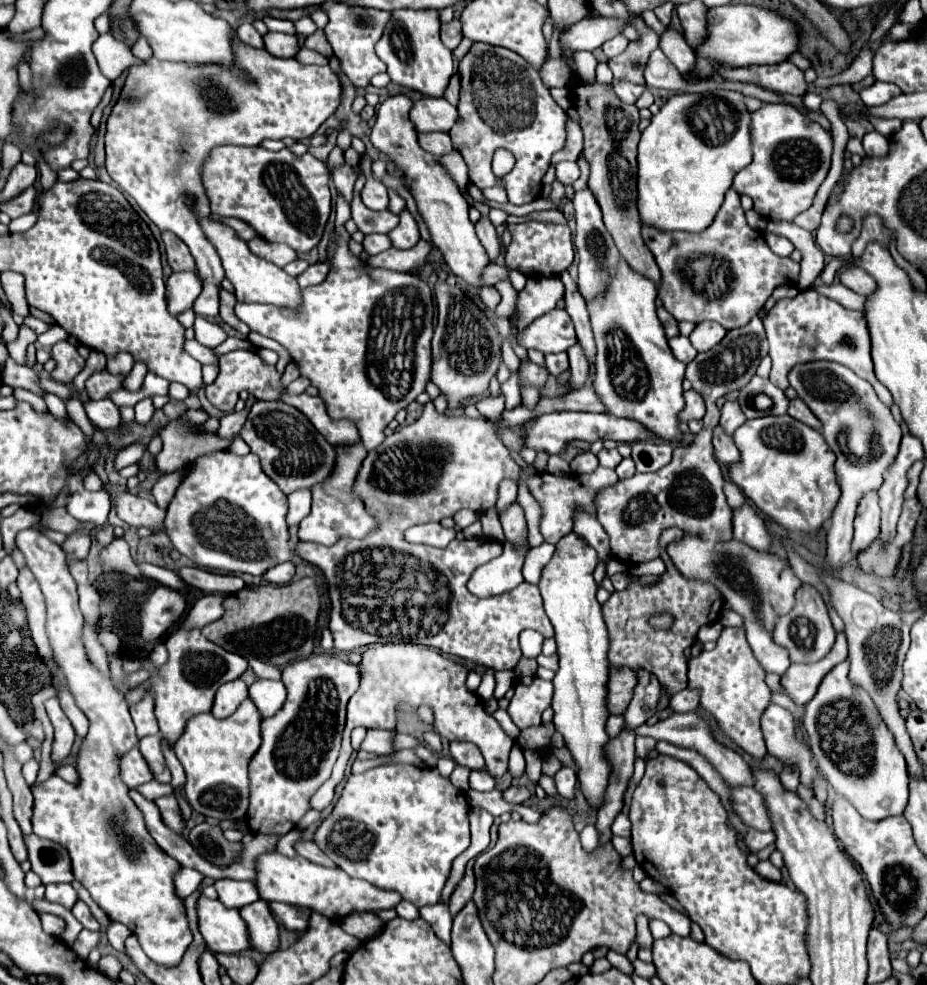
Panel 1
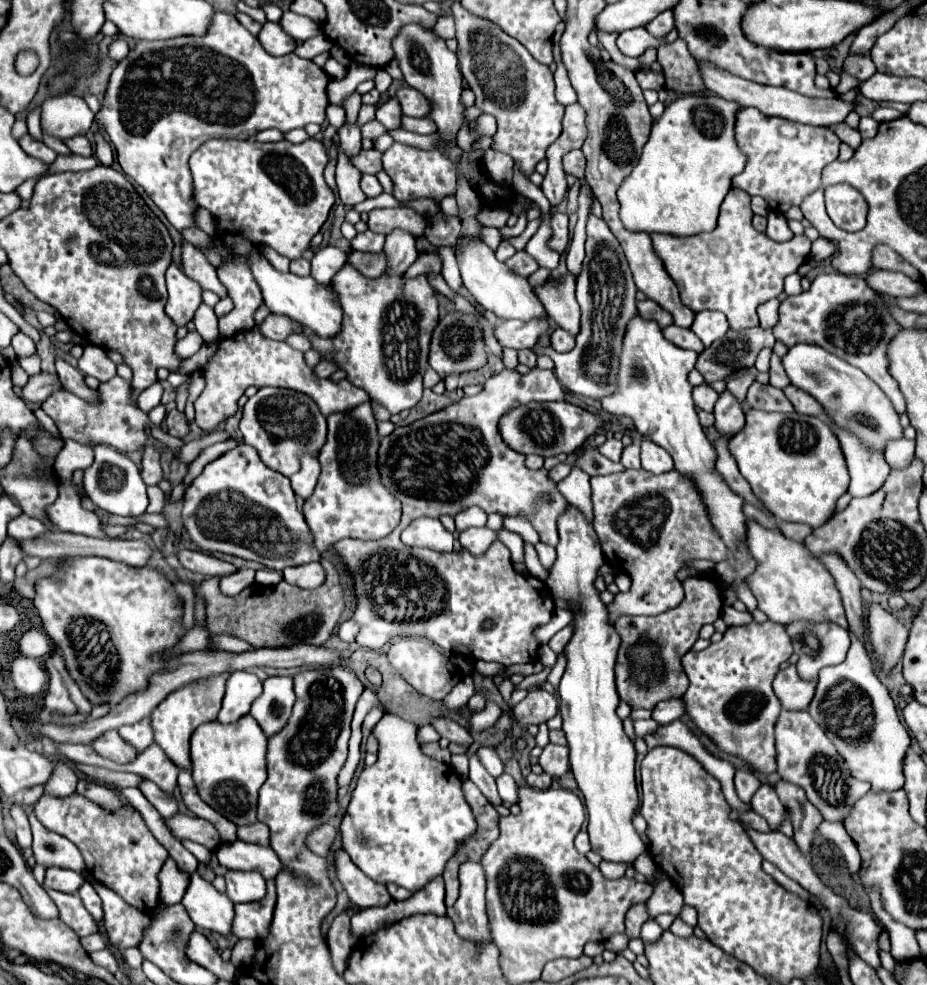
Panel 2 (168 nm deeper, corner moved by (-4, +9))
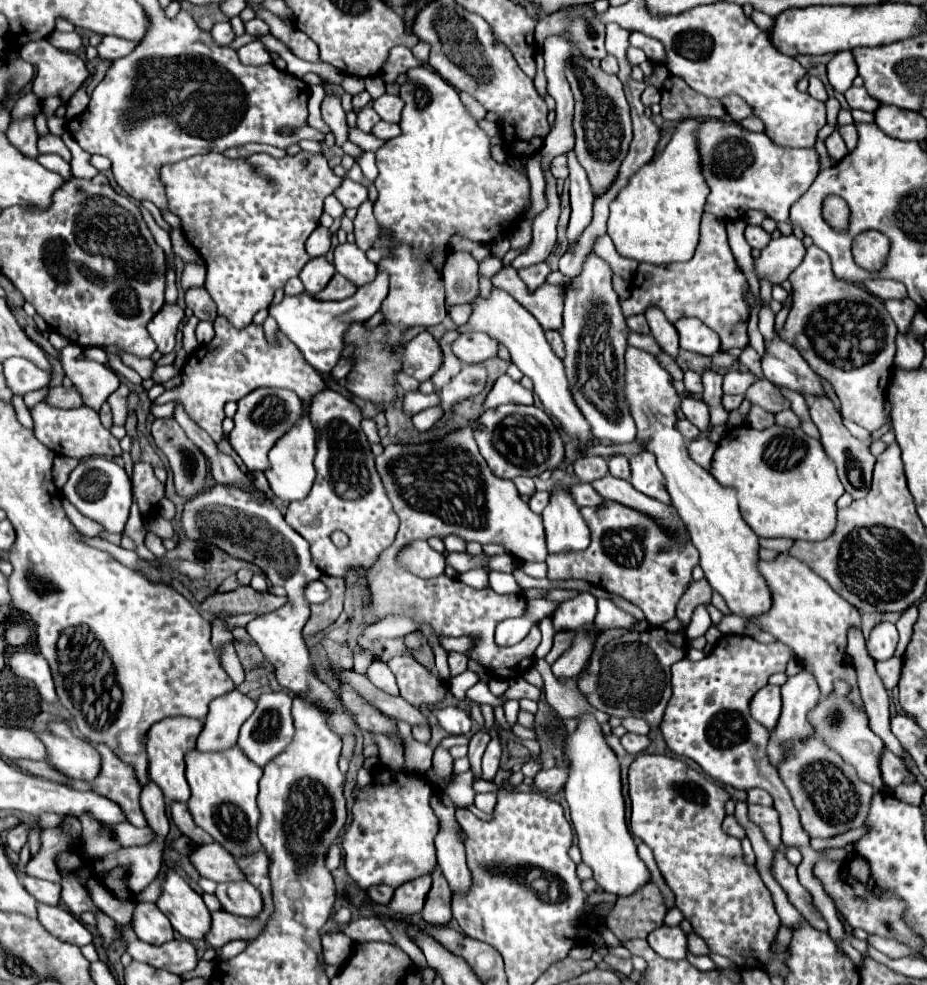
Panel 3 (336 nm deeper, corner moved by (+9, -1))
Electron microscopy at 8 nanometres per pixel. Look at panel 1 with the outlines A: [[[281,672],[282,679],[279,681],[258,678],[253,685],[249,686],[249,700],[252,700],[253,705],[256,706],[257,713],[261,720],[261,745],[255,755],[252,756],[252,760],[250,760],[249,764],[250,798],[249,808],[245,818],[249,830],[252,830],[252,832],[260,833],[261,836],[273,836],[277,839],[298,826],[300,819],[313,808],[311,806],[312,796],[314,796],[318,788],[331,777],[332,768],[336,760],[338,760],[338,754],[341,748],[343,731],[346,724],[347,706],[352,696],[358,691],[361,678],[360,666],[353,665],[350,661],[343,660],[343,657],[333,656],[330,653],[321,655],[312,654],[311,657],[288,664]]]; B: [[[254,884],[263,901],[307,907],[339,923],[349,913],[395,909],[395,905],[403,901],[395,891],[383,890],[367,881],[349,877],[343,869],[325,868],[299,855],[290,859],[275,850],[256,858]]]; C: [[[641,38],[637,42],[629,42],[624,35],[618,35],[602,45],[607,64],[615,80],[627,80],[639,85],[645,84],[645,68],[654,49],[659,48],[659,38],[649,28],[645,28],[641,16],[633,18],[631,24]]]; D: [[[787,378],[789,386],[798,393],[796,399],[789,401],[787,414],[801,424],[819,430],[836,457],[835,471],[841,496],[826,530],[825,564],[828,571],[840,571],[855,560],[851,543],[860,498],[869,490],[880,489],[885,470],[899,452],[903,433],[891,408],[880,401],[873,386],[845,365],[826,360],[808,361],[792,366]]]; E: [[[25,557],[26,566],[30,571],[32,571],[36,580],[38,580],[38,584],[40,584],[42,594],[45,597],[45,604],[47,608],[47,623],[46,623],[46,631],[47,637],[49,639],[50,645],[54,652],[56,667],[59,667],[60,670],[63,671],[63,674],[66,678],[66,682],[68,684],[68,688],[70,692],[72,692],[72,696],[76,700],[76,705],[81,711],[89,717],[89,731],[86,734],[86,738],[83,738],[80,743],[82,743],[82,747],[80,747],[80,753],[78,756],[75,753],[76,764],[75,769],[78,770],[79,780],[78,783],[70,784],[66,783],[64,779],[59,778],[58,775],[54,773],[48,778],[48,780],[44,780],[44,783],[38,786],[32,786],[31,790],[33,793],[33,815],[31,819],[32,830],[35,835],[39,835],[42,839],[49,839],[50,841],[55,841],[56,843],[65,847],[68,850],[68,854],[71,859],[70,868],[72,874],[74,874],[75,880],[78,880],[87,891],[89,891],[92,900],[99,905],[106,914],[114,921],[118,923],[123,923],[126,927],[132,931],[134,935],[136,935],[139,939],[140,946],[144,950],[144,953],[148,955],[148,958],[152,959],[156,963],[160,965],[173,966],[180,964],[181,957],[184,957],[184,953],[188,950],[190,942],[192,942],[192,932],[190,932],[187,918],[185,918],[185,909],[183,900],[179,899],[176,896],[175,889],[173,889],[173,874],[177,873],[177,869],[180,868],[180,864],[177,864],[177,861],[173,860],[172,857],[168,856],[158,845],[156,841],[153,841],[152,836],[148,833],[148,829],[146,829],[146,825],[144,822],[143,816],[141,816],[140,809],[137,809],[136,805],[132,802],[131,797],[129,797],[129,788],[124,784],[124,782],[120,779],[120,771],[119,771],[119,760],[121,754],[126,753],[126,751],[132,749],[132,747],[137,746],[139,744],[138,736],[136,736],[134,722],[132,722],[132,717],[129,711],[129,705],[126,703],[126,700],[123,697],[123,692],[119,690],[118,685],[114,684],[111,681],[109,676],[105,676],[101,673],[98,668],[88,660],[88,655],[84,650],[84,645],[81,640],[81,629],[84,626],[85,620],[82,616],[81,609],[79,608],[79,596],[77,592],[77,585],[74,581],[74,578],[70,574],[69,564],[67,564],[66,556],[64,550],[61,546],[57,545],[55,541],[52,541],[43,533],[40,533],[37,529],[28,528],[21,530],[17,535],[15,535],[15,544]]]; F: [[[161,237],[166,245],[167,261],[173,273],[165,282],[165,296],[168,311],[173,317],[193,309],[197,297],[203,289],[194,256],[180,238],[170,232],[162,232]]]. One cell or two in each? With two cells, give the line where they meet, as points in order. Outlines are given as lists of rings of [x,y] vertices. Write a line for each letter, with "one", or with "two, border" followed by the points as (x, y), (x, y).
A: two, border (281, 680), (286, 691), (282, 707), (274, 715), (261, 720)
B: one
C: two, border (629, 42), (622, 53), (608, 60)
D: two, border (797, 398), (803, 402), (820, 422), (820, 430)
E: one
F: two, border (173, 272), (192, 271), (200, 278)

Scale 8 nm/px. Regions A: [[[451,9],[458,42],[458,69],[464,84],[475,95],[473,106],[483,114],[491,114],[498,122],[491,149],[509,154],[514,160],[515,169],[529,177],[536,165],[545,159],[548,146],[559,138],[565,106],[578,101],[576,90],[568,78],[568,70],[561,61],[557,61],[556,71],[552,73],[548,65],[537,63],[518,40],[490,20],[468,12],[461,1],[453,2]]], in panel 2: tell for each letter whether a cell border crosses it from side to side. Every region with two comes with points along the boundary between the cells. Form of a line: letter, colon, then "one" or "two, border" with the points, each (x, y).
A: two, border (553, 73), (553, 94), (564, 106)

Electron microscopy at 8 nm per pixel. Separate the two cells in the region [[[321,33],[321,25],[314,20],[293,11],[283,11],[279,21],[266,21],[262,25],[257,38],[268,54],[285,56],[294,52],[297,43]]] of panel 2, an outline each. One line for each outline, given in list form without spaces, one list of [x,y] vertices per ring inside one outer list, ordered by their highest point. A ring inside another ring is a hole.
[[[283,11],[279,23],[285,32],[287,32],[289,36],[292,36],[297,43],[309,40],[309,38],[313,38],[322,33],[321,25],[293,11]]]
[[[266,21],[266,23],[262,25],[261,32],[259,32],[257,38],[260,40],[264,50],[266,50],[268,54],[272,54],[272,56],[291,54],[297,45],[294,38],[289,36],[284,28],[282,28],[279,21]]]

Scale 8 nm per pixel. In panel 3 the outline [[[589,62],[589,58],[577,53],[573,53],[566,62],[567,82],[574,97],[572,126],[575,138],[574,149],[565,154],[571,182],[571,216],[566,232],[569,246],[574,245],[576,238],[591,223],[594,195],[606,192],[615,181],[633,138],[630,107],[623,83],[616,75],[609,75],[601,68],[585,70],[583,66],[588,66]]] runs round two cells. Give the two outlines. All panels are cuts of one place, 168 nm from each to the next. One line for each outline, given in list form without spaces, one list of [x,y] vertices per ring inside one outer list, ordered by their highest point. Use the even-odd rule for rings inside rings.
[[[573,53],[566,62],[566,77],[574,97],[574,152],[587,173],[593,194],[599,195],[615,181],[628,154],[633,138],[632,121],[623,83],[616,75],[609,75],[601,68],[585,70],[583,66],[588,66],[589,62],[589,58]]]
[[[574,149],[568,150],[565,154],[569,162],[570,180],[570,208],[571,216],[567,228],[567,239],[570,245],[574,245],[575,240],[586,226],[591,223],[593,215],[594,194],[587,173],[577,159]]]

